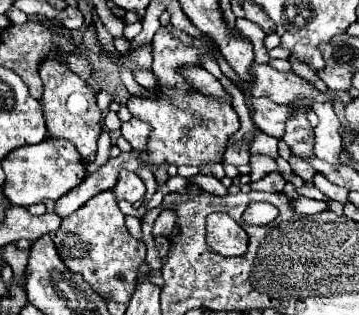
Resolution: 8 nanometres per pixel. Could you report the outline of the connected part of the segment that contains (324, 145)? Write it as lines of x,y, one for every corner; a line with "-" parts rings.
315,102
313,112
319,116
319,124
315,128
315,156
329,162
331,166
339,168
339,154
341,154
341,136
339,136
339,118
333,112
329,102
319,104

